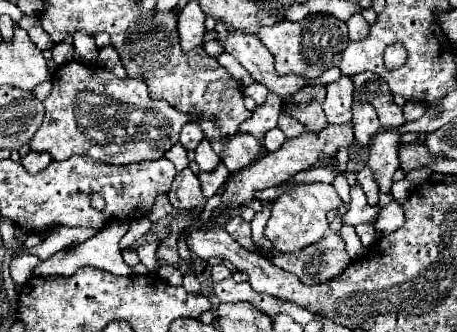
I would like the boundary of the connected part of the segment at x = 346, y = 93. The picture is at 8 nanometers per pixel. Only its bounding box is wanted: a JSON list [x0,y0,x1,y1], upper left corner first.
[322,76,352,124]

